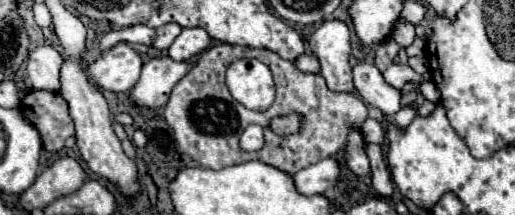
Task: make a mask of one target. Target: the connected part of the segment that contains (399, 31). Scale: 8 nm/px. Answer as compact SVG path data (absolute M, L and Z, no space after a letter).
M400 19L400 21L396 23L390 39L396 41L398 45L402 45L402 47L408 47L408 45L414 41L414 25L408 23L408 21L404 21L404 19Z

